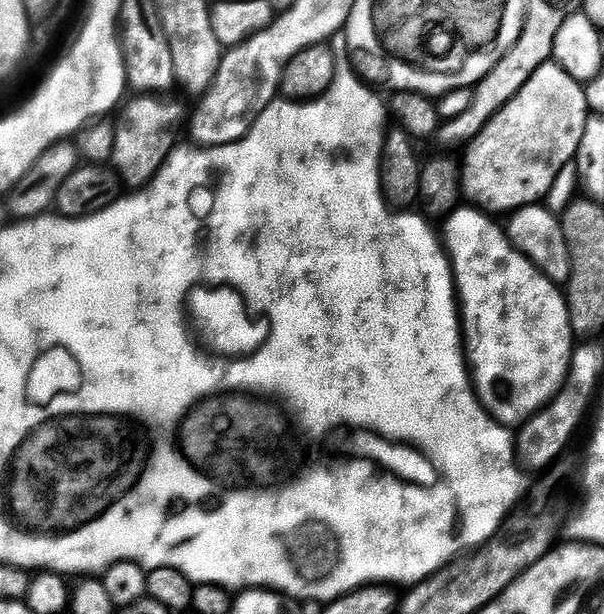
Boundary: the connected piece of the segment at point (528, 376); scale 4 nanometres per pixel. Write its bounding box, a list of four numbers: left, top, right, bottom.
[443,207,575,427]

